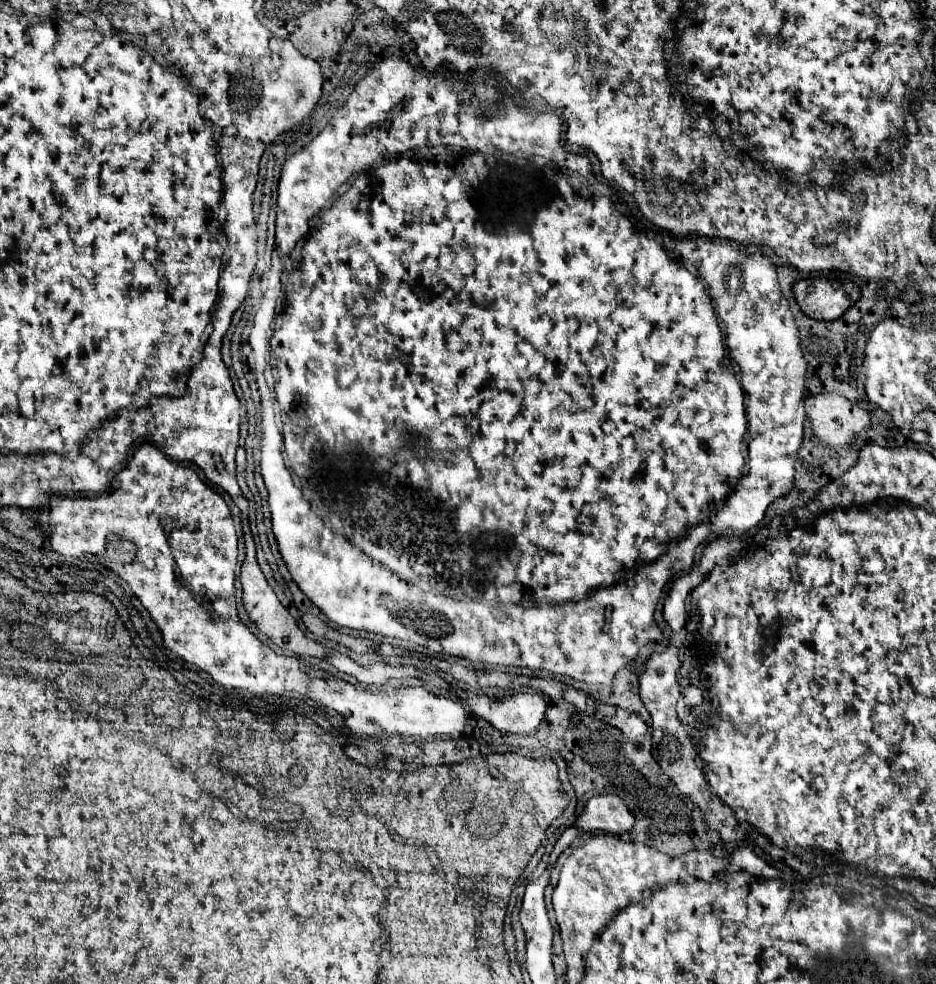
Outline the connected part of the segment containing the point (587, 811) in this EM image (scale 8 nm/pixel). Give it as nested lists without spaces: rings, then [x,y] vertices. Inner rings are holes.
[[[594,795],[588,799],[576,827],[584,833],[602,831],[620,835],[634,827],[634,815],[618,795]]]

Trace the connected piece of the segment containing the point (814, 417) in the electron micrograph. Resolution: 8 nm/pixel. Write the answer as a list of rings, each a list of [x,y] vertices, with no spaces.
[[[820,393],[806,399],[806,413],[812,421],[812,429],[820,441],[830,447],[852,443],[866,427],[870,427],[870,415],[858,405],[850,403],[840,393]]]

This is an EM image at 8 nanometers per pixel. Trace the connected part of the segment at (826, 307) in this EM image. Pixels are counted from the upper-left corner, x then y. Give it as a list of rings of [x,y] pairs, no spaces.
[[[812,277],[794,285],[794,297],[804,315],[822,321],[834,321],[862,297],[862,291],[852,281]]]

